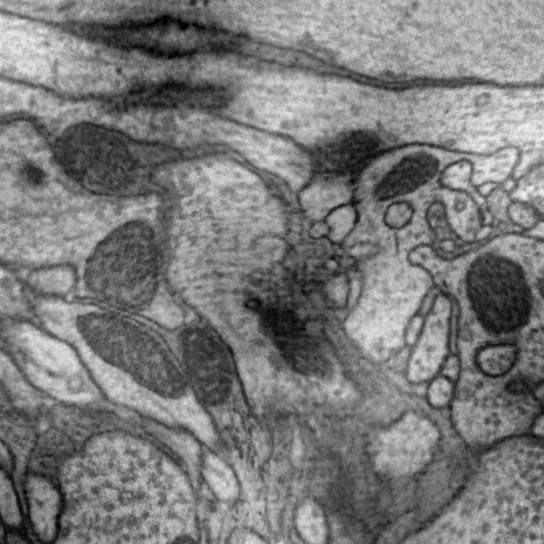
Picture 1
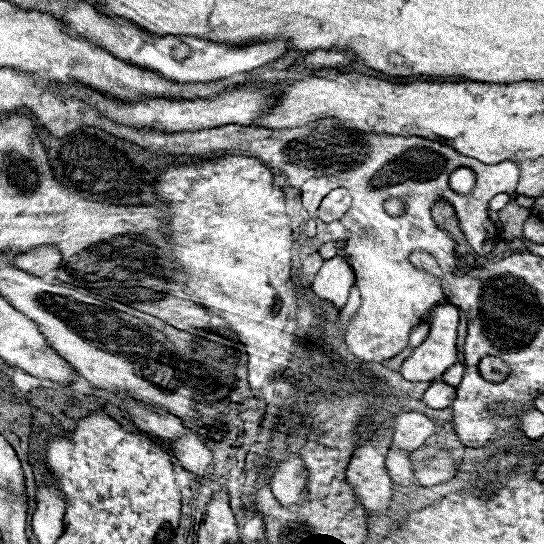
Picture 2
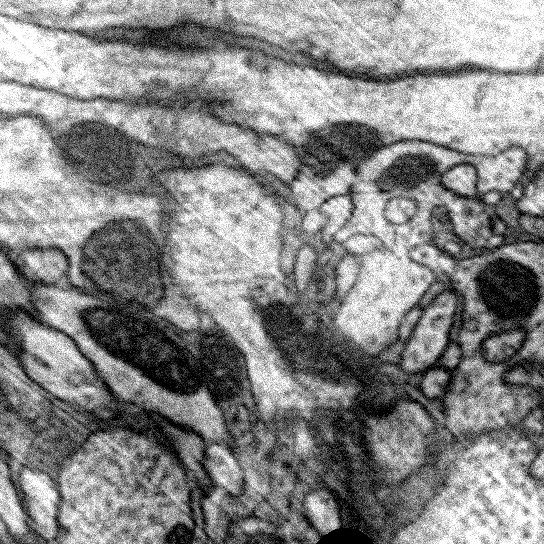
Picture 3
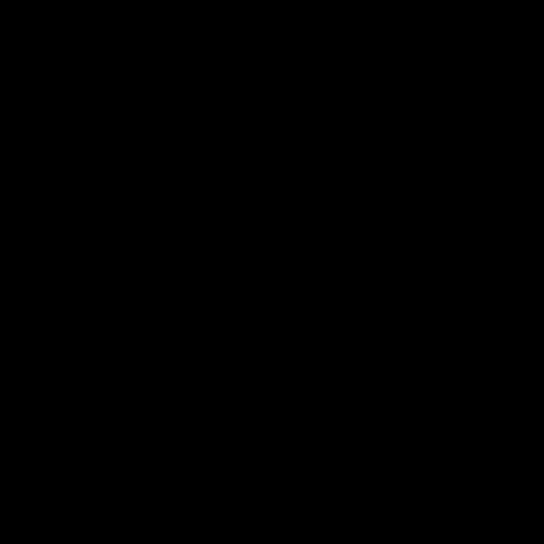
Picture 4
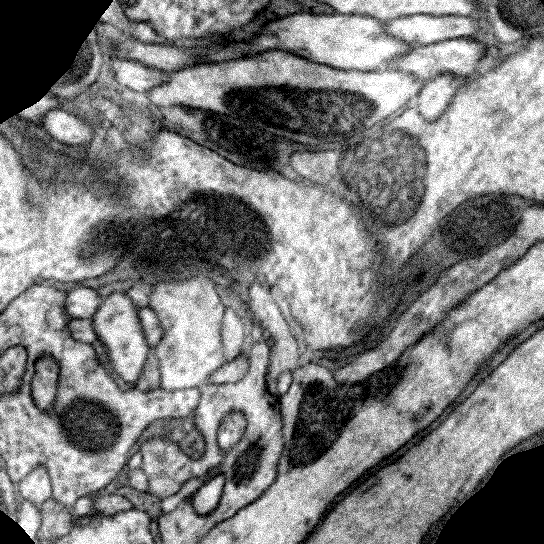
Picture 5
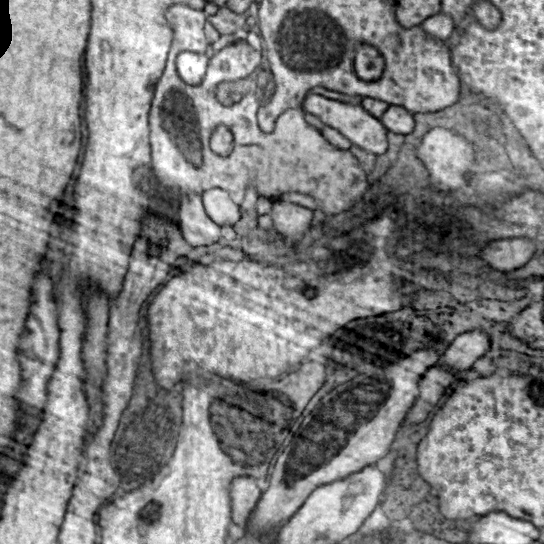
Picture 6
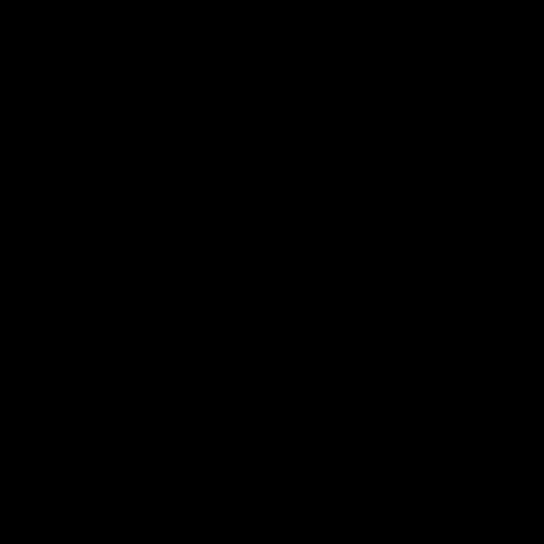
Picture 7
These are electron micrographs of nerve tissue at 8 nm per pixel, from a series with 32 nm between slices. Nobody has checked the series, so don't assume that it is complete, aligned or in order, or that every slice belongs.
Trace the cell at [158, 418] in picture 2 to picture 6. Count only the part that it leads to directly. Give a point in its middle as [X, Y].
[434, 382]

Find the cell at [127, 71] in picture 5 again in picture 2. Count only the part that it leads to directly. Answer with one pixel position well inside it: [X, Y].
[192, 453]

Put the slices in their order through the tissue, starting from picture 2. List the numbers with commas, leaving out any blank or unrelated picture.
2, 6, 1, 3, 5

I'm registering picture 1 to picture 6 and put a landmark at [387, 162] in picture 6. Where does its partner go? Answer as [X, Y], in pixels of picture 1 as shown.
[396, 385]

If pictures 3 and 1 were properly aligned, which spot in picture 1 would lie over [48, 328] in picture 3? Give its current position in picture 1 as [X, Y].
[53, 338]

